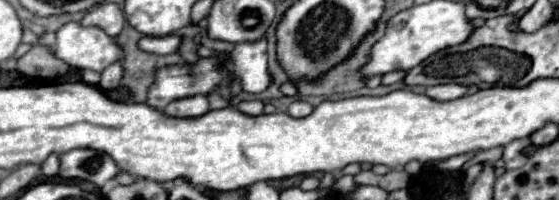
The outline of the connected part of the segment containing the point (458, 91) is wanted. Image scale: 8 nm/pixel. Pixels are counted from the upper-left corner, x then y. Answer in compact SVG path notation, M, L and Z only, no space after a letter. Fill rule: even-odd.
M435 85L435 87L429 87L425 91L427 97L435 99L435 101L451 101L451 99L459 99L467 93L467 87L463 85Z

